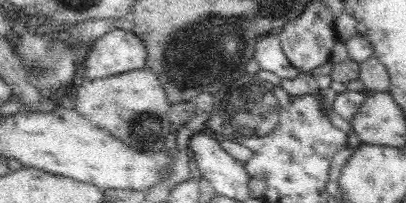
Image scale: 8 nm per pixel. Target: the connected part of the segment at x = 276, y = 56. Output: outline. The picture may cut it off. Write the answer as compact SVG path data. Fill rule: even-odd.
M268 33L259 36L256 41L254 58L259 62L261 70L273 72L282 80L294 79L300 74L306 74L306 72L300 72L293 64L290 64L277 34Z

